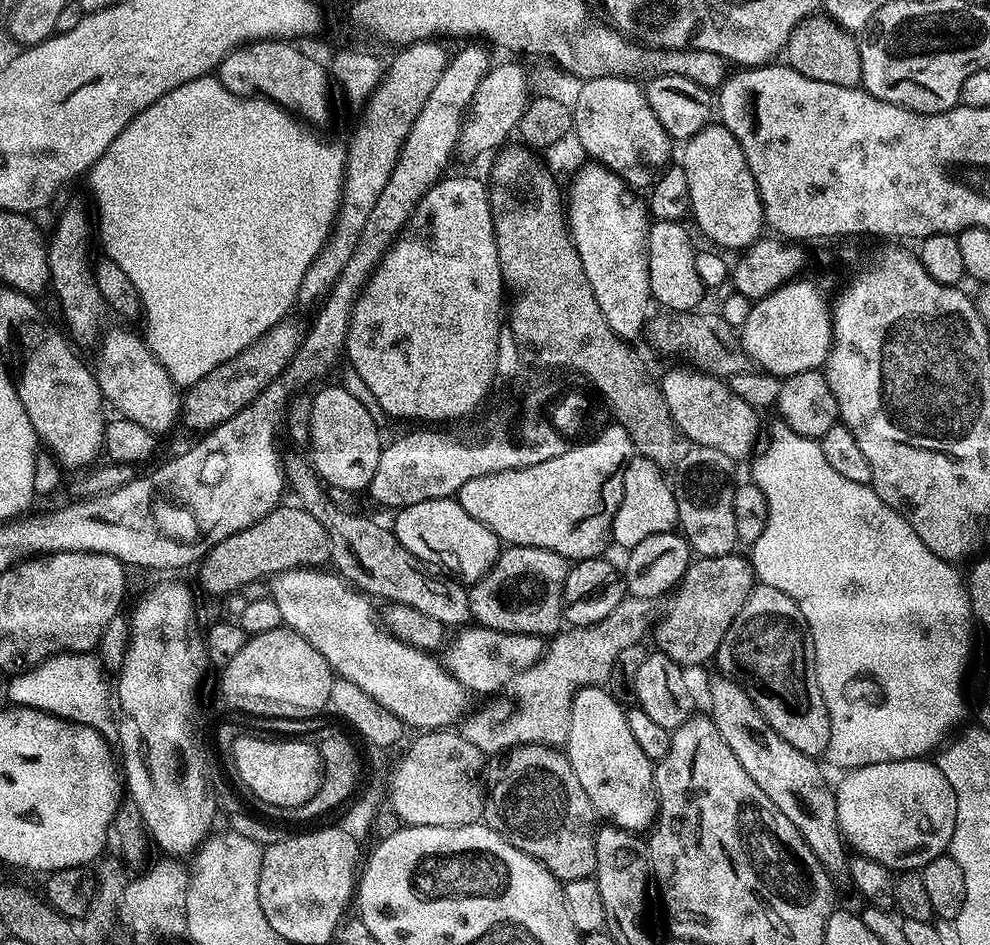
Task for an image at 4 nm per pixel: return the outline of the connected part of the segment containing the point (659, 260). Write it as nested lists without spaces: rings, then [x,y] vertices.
[[[658,220],[648,229],[648,269],[650,270],[651,299],[656,300],[672,314],[687,314],[701,307],[700,299],[706,295],[702,278],[698,278],[698,269],[694,266],[694,258],[698,251],[692,245],[692,236],[684,229],[685,225],[678,220]]]

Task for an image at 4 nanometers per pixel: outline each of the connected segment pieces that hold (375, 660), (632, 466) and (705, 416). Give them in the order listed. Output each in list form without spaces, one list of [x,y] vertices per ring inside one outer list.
[[[296,569],[271,577],[268,592],[281,611],[284,624],[302,634],[326,658],[337,677],[353,682],[360,690],[366,691],[366,694],[386,710],[390,710],[407,727],[435,731],[457,725],[469,713],[471,697],[465,685],[441,661],[439,663],[435,655],[401,640],[386,624],[384,626],[374,608],[375,603],[365,593],[337,573],[324,571],[328,570]]]
[[[633,455],[624,467],[624,481],[622,482],[622,502],[614,514],[612,523],[612,535],[610,537],[613,545],[631,550],[640,542],[646,542],[650,534],[662,534],[673,531],[677,527],[678,506],[676,505],[676,494],[673,485],[666,477],[665,469],[659,468],[650,458]]]
[[[691,367],[672,368],[664,377],[659,377],[660,393],[666,398],[666,406],[670,410],[670,418],[676,424],[677,433],[684,436],[693,445],[701,448],[713,448],[722,450],[730,459],[737,462],[743,461],[743,456],[751,457],[754,452],[754,438],[756,430],[760,426],[760,420],[756,417],[756,412],[747,404],[745,397],[729,386],[721,377],[711,376],[708,372],[693,370]]]

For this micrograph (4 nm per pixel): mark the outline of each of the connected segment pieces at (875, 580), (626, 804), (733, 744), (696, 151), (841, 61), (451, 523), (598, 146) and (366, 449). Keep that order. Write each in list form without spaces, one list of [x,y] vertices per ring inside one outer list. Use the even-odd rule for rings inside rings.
[[[776,422],[768,445],[759,452],[760,449],[751,461],[750,480],[758,486],[758,490],[762,490],[766,498],[768,517],[766,530],[762,530],[762,538],[750,545],[750,563],[755,579],[766,586],[774,586],[774,590],[782,590],[782,594],[789,596],[798,610],[802,610],[802,618],[808,624],[808,635],[812,637],[812,649],[816,655],[818,686],[858,682],[858,692],[864,692],[864,708],[856,708],[856,716],[830,716],[832,741],[828,743],[826,760],[840,768],[846,768],[845,770],[855,770],[878,762],[927,757],[949,735],[947,732],[965,719],[960,713],[960,707],[966,704],[964,667],[967,666],[968,655],[972,652],[972,624],[974,625],[972,603],[968,600],[965,581],[952,569],[955,567],[949,561],[938,558],[938,554],[934,554],[934,550],[930,550],[930,546],[926,546],[926,542],[922,542],[918,534],[914,534],[914,526],[910,526],[910,522],[906,522],[902,514],[898,514],[893,508],[886,506],[882,498],[878,498],[871,486],[850,482],[850,478],[842,478],[838,470],[831,468],[830,462],[826,462],[826,454],[822,454],[819,439],[803,436],[790,430],[787,424]]]
[[[593,686],[590,688],[579,688],[574,694],[572,699],[572,709],[570,710],[570,734],[568,735],[568,742],[566,745],[566,755],[570,766],[574,770],[574,774],[578,774],[578,782],[582,782],[582,790],[586,790],[586,794],[590,798],[593,809],[597,813],[600,812],[607,818],[611,823],[615,824],[620,828],[627,828],[629,832],[639,833],[640,828],[647,829],[649,825],[656,819],[656,809],[658,807],[656,803],[656,786],[654,783],[654,762],[650,758],[646,758],[646,754],[642,754],[641,748],[638,746],[638,742],[634,738],[634,733],[630,731],[630,722],[628,721],[628,713],[625,705],[617,702],[613,698],[611,692],[608,691],[607,687],[604,686]]]
[[[722,680],[713,682],[710,716],[716,723],[716,729],[726,738],[727,745],[734,751],[735,757],[742,764],[742,768],[746,770],[746,774],[758,783],[762,792],[770,798],[771,804],[795,824],[821,866],[829,872],[829,875],[838,876],[838,873],[841,875],[847,867],[848,850],[846,850],[847,845],[843,832],[840,830],[840,824],[837,822],[835,793],[830,786],[828,788],[824,774],[818,766],[819,761],[815,757],[802,754],[801,751],[790,746],[785,739],[777,734],[769,723],[761,717],[761,712],[754,706],[754,702],[746,694],[746,690],[735,682],[728,680],[726,682]]]
[[[719,122],[707,124],[698,134],[694,134],[688,140],[683,141],[684,161],[682,167],[686,174],[686,182],[690,186],[690,209],[691,219],[696,219],[696,224],[700,227],[700,232],[708,240],[713,240],[715,247],[720,250],[724,248],[736,248],[743,250],[751,247],[756,240],[761,239],[765,231],[764,204],[760,200],[760,191],[754,182],[754,174],[746,162],[746,154],[730,134],[730,130]]]
[[[809,17],[801,23],[788,40],[786,60],[789,67],[798,70],[800,74],[805,74],[806,78],[813,78],[818,82],[829,82],[830,85],[847,88],[859,87],[863,80],[861,52],[857,39],[827,17],[818,17]]]
[[[449,498],[446,500],[418,502],[414,506],[399,509],[395,516],[396,521],[391,521],[390,527],[396,533],[398,542],[402,542],[402,546],[406,546],[406,550],[410,550],[410,554],[422,558],[428,564],[459,578],[461,581],[475,582],[483,578],[492,569],[494,562],[501,554],[501,540],[486,526],[482,526],[482,522],[470,518],[470,514],[466,514],[466,510],[462,510],[459,499]]]
[[[599,76],[583,81],[579,87],[576,101],[570,104],[572,127],[587,159],[608,168],[633,189],[647,189],[669,163],[668,155],[674,147],[672,137],[662,130],[662,122],[650,110],[647,91],[624,76]]]
[[[321,387],[316,397],[311,397],[311,465],[316,475],[327,486],[340,486],[360,494],[374,478],[380,461],[380,428],[372,417],[373,409],[363,404],[352,392],[344,388]]]

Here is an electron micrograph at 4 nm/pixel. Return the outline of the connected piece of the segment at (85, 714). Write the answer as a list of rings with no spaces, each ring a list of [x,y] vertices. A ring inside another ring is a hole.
[[[62,652],[53,654],[47,660],[20,670],[11,677],[8,696],[13,705],[22,708],[36,708],[39,712],[49,712],[61,716],[75,724],[85,724],[97,732],[107,733],[112,724],[112,716],[103,708],[108,700],[108,680],[106,669],[99,655],[92,652]]]

